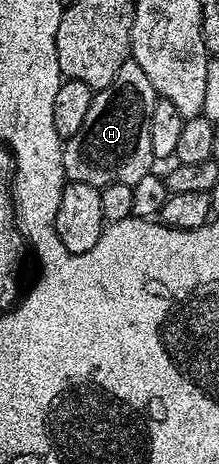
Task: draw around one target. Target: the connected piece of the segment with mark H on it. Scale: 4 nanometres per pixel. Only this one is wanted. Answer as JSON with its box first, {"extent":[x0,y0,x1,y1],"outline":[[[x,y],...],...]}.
{"extent":[62,61,156,188],"outline":[[[128,61],[116,72],[112,84],[108,88],[97,91],[92,100],[92,108],[88,108],[88,116],[84,119],[84,125],[76,136],[65,139],[62,148],[64,160],[64,172],[67,182],[83,182],[99,188],[108,184],[128,184],[134,186],[136,180],[151,173],[152,164],[156,159],[152,152],[152,140],[148,136],[148,120],[152,116],[152,108],[156,101],[156,95],[152,88],[152,80],[144,76],[144,68],[140,64]]]}

